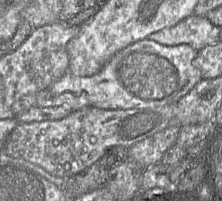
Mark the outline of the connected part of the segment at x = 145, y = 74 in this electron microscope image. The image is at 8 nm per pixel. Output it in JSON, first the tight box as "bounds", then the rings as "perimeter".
{"bounds":[46,39,203,110],"perimeter":[[[142,39],[116,52],[98,73],[81,77],[68,71],[46,90],[53,93],[86,93],[90,106],[107,110],[173,104],[203,79],[194,65],[197,54],[198,51],[189,45],[166,46]]]}

